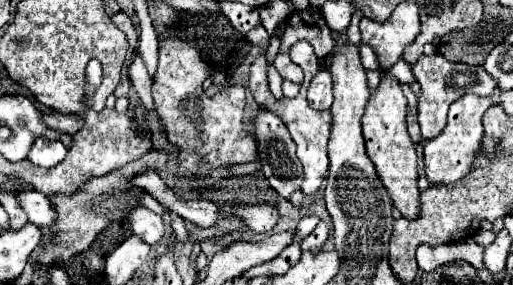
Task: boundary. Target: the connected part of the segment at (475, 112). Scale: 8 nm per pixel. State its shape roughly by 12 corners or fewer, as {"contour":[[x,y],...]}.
{"contour":[[467,93],[423,145],[431,185],[473,171],[491,97]]}

